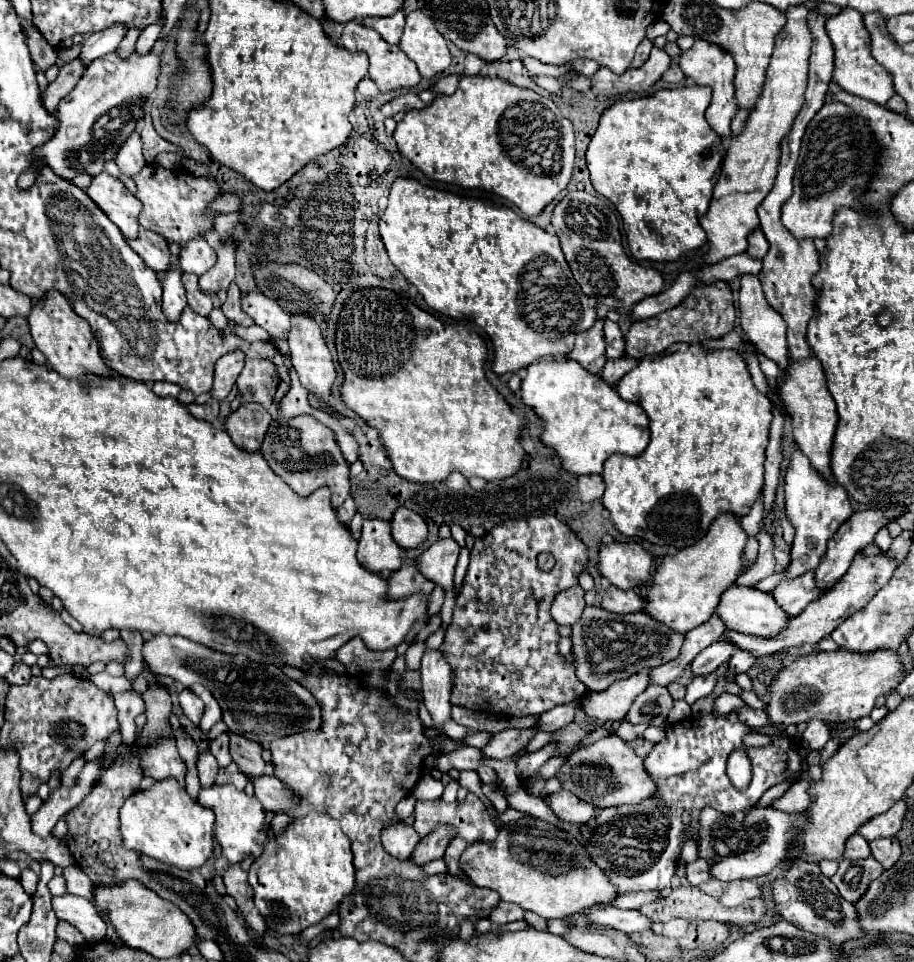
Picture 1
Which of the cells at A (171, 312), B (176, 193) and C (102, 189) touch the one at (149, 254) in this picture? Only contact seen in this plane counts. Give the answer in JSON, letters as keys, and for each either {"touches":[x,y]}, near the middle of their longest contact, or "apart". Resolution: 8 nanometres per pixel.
{"A":{"touches":[167,273]},"B":{"touches":[156,232]},"C":{"touches":[137,236]}}

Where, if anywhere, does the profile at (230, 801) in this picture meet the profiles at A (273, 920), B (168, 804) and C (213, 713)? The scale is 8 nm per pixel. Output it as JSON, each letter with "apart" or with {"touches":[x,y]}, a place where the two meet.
{"A":{"touches":[264,849]},"B":{"touches":[211,811]},"C":"apart"}

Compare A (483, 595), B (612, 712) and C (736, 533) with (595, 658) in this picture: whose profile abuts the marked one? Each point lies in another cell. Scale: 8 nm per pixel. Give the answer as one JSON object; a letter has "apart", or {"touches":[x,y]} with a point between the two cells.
{"A":{"touches":[579,678]},"B":{"touches":[617,680]},"C":{"touches":[663,622]}}

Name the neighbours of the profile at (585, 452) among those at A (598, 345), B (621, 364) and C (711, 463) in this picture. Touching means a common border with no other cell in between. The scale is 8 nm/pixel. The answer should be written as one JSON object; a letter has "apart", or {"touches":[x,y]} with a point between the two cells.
{"A":{"touches":[582,366]},"B":{"touches":[606,381]},"C":{"touches":[648,428]}}

